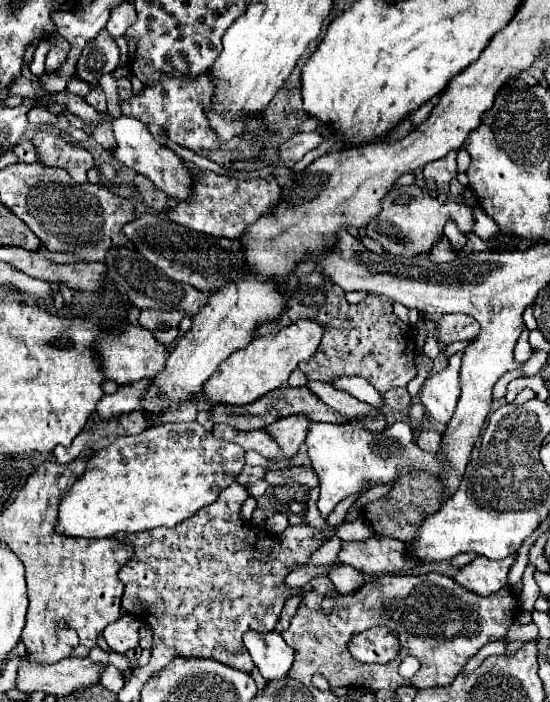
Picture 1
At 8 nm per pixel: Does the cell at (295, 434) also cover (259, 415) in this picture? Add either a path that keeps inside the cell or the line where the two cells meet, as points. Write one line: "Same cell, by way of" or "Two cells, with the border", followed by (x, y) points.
Two cells, with the border (266, 428), (268, 427), (268, 425), (274, 424), (276, 421), (282, 420), (284, 417), (290, 417), (290, 415), (309, 417), (311, 422)

